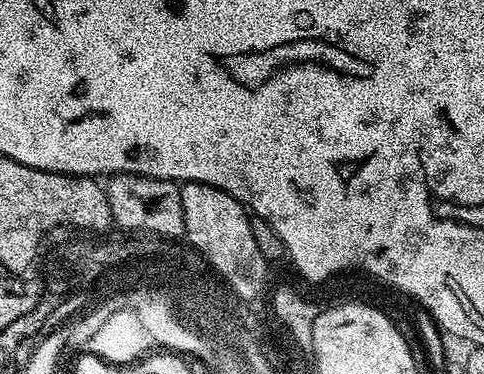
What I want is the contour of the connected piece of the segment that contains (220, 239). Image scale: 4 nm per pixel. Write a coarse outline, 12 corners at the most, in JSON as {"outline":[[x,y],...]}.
{"outline":[[211,184],[181,186],[185,237],[241,294],[267,263],[250,215]]}

